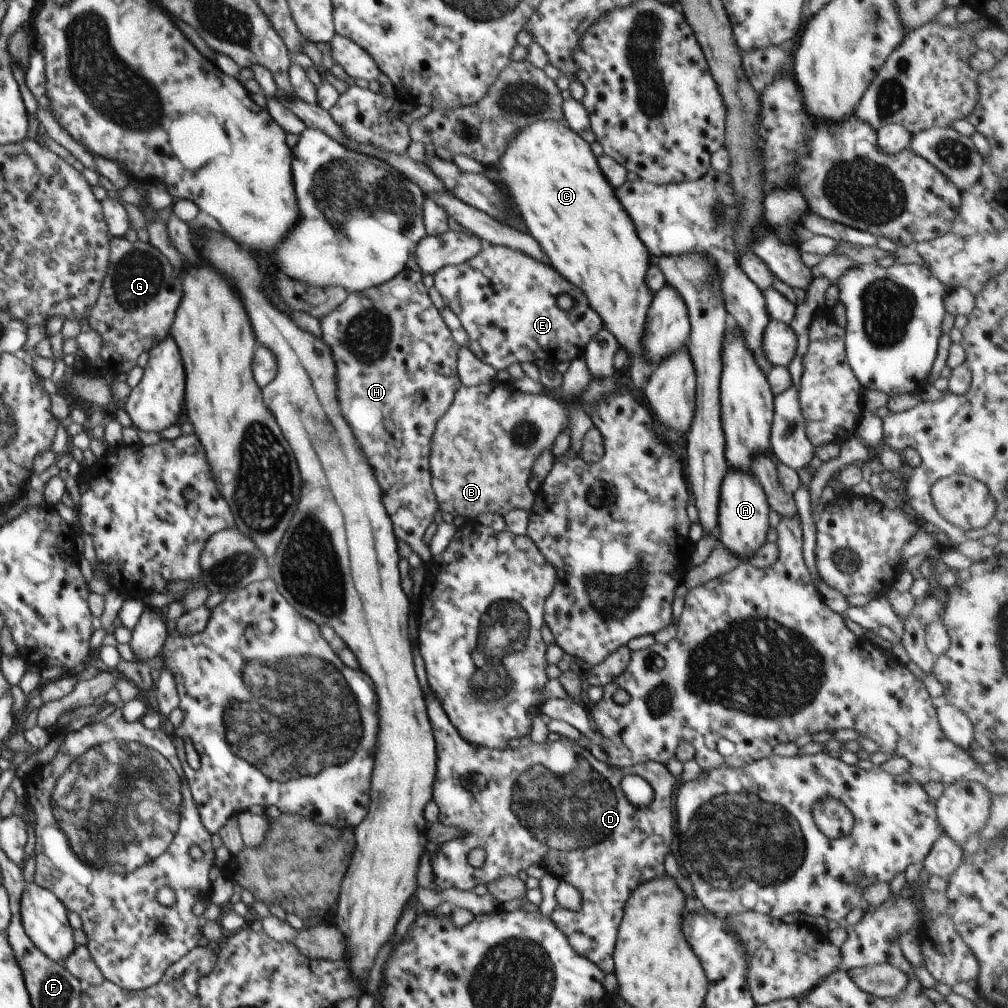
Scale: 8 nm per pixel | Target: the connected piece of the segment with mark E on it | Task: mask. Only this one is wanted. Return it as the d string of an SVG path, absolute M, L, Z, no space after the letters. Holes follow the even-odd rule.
M484 242L481 251L474 255L474 258L468 259L466 262L457 265L448 265L442 267L438 272L434 274L435 287L438 292L443 296L444 302L452 309L452 313L456 314L468 335L467 346L470 352L473 352L482 362L492 366L494 370L504 370L512 364L522 364L522 362L535 363L536 360L546 360L548 365L553 365L558 362L564 362L564 360L580 359L585 353L585 348L588 343L592 340L595 334L598 334L602 330L602 320L600 316L588 306L584 294L580 292L573 284L570 284L552 265L545 263L545 261L539 261L538 259L532 258L529 254L524 251L514 250L500 245L493 245L489 242ZM560 294L570 294L573 300L573 306L570 310L562 310L556 305L556 298Z

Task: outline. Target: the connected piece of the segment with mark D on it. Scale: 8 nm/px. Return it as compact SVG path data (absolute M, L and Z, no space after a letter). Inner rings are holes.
M434 696L426 698L426 702L438 750L434 802L440 811L439 821L463 832L457 839L440 846L439 852L430 852L434 871L433 890L456 887L472 891L478 884L487 885L500 877L516 876L531 864L539 864L555 875L560 883L571 884L581 894L580 910L571 911L557 904L550 918L564 933L576 954L593 962L605 974L614 973L613 954L627 898L640 884L665 873L664 858L670 852L674 838L672 792L677 778L666 769L666 765L654 761L614 769L598 761L575 740L564 736L553 743L546 740L538 746L532 742L530 746L521 745L516 750L475 747L456 732L456 727L452 726ZM628 775L641 776L652 787L654 796L648 806L638 808L628 802L621 789L622 779ZM476 848L482 848L486 853L482 868L468 863L468 854Z

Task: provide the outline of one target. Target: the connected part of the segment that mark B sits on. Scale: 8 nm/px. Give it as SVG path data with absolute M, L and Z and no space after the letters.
M498 380L490 381L488 384L473 386L473 387L460 387L455 394L454 400L446 414L438 421L436 430L432 435L431 440L431 453L429 458L429 468L431 470L432 486L434 494L439 504L439 508L444 512L450 512L455 518L456 516L463 516L467 522L476 521L476 517L484 512L500 514L504 516L511 510L522 509L526 512L532 511L535 501L535 493L530 490L528 486L529 478L536 460L536 457L545 449L552 448L556 440L556 436L562 432L562 429L569 426L569 412L568 409L554 397L546 395L544 392L538 394L523 393L513 386L513 383L502 382Z

